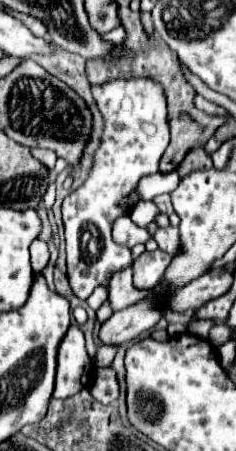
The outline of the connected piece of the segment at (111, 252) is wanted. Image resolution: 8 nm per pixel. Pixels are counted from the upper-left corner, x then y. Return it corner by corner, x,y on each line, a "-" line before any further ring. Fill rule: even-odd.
129,79
111,81
103,87
93,87
93,97
105,119
103,141
95,153
93,169
87,181
75,189
63,201
63,223
65,223
65,243
67,243
67,277
73,293
79,299
87,299
95,287
111,279
111,269
107,265
117,265
117,271
127,269
131,259
131,249
119,247
111,239
112,224
117,217
129,215
139,201
133,193
137,181
143,175
159,171
159,159
169,143
167,109
161,87
151,79
-
93,229
99,231
99,257
93,245

